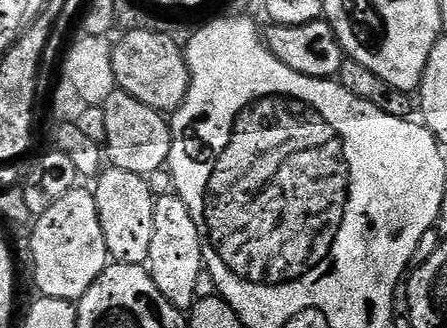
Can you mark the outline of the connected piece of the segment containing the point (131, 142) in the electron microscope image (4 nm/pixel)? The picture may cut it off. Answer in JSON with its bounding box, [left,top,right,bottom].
[102,89,171,177]

